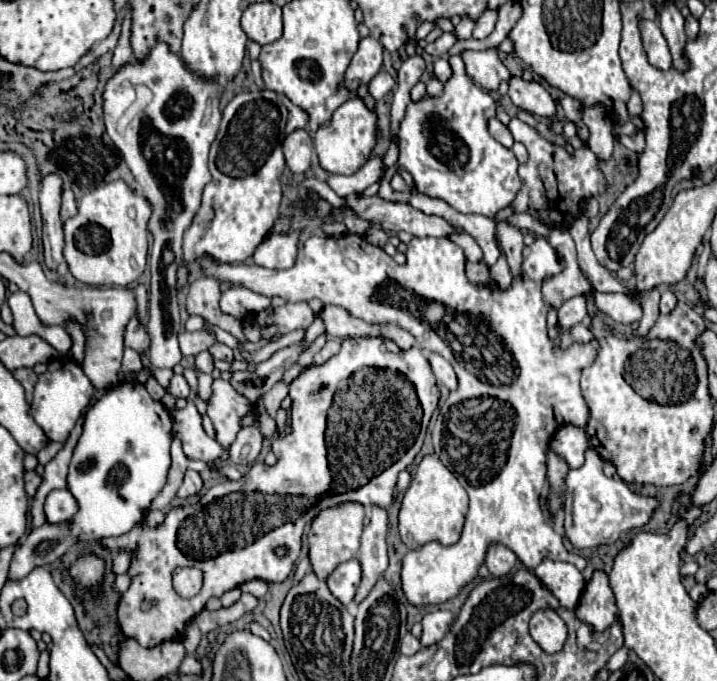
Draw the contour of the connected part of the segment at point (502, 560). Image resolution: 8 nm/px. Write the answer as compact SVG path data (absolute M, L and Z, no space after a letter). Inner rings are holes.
M492 543L486 553L486 567L494 577L502 577L504 573L510 573L516 565L518 557L512 549L508 549L502 543Z

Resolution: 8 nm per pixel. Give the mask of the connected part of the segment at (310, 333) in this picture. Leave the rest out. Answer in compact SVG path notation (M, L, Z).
M318 315L316 319L314 319L314 323L306 329L306 335L304 335L304 341L314 341L318 335L322 335L326 331L326 325L324 325L324 321L322 321L322 317Z

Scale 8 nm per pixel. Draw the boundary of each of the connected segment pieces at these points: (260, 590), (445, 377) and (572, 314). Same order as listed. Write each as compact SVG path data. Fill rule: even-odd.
M254 579L254 581L248 581L248 583L244 583L240 589L244 591L244 593L250 593L250 595L254 595L254 597L264 597L264 593L268 591L268 583L266 581L260 581L260 579Z
M430 353L428 355L428 363L430 363L432 371L434 371L436 381L446 385L450 391L454 391L456 389L456 373L454 373L452 365L442 355L438 355L438 353Z
M576 295L568 301L564 301L560 311L558 311L558 323L566 329L580 323L584 317L586 317L586 299L584 299L584 295Z

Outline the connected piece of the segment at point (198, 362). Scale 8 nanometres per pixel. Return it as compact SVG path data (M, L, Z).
M202 351L194 359L194 369L196 373L212 373L214 371L214 359L208 351Z

